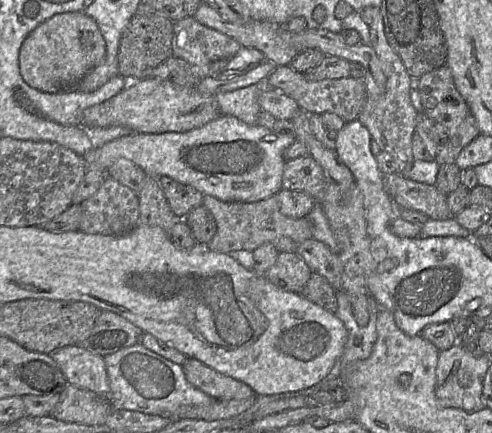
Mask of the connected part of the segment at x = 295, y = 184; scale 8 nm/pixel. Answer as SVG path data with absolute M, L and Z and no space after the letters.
M307 154L285 162L282 188L307 193L321 203L328 180L320 164Z

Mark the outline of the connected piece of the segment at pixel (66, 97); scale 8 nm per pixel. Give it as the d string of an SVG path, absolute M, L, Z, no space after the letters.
M120 75L93 92L78 90L61 93L48 93L37 90L24 83L28 88L27 96L41 116L65 126L81 126L82 112L91 106L103 103L116 96L128 85L128 79Z

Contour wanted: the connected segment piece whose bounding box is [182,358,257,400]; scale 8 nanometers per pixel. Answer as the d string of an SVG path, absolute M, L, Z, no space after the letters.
M187 358L182 367L188 382L212 398L230 400L257 396L250 386L212 369L195 358Z

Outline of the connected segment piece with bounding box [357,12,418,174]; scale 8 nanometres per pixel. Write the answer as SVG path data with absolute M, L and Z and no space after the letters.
M381 12L374 16L370 25L369 45L375 50L387 77L386 90L379 98L368 98L360 113L359 120L369 131L380 149L389 153L397 164L397 174L407 173L415 161L412 153L412 140L418 116L411 102L413 78L409 75L403 61L389 45L385 36L384 21Z

